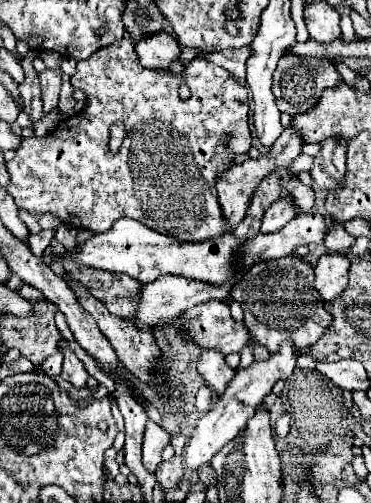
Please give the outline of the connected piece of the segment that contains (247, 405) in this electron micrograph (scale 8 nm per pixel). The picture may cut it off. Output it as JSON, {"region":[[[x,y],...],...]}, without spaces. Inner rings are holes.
{"region":[[[283,342],[283,346],[275,354],[269,356],[269,360],[253,362],[247,368],[237,368],[235,370],[235,376],[229,382],[227,390],[219,396],[213,396],[211,410],[207,410],[205,416],[197,420],[197,426],[195,426],[191,438],[185,446],[185,464],[187,464],[187,468],[197,470],[199,466],[209,464],[211,458],[247,426],[247,420],[255,414],[255,410],[263,402],[263,398],[267,394],[271,394],[275,382],[277,380],[287,380],[293,374],[297,356],[299,356],[299,352],[295,350],[293,342]]]}

